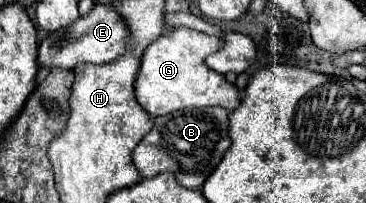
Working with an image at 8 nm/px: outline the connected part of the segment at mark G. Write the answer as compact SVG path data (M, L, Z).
M175 28L163 34L153 44L147 46L141 58L141 68L135 78L135 98L149 116L165 116L175 110L203 108L203 106L223 106L233 110L239 106L239 94L233 84L205 66L205 58L219 50L221 40L207 36L191 28Z

